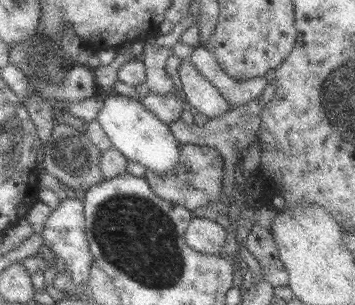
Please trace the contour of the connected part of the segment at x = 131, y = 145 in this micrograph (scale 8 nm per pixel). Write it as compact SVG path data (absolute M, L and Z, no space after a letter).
M105 90L104 95L103 106L96 120L111 140L112 148L119 150L129 161L139 163L157 174L167 174L173 170L179 164L181 144L173 137L169 125L159 120L156 114L135 97L120 95L113 90Z

